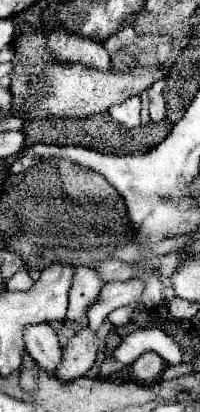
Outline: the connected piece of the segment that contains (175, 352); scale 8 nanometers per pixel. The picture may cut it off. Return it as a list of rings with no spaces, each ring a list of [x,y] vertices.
[[[148,328],[148,330],[136,330],[128,334],[122,344],[114,350],[114,358],[126,366],[130,366],[134,360],[138,360],[146,352],[156,352],[164,358],[168,366],[182,364],[182,348],[178,346],[172,336],[168,336],[160,328]]]

